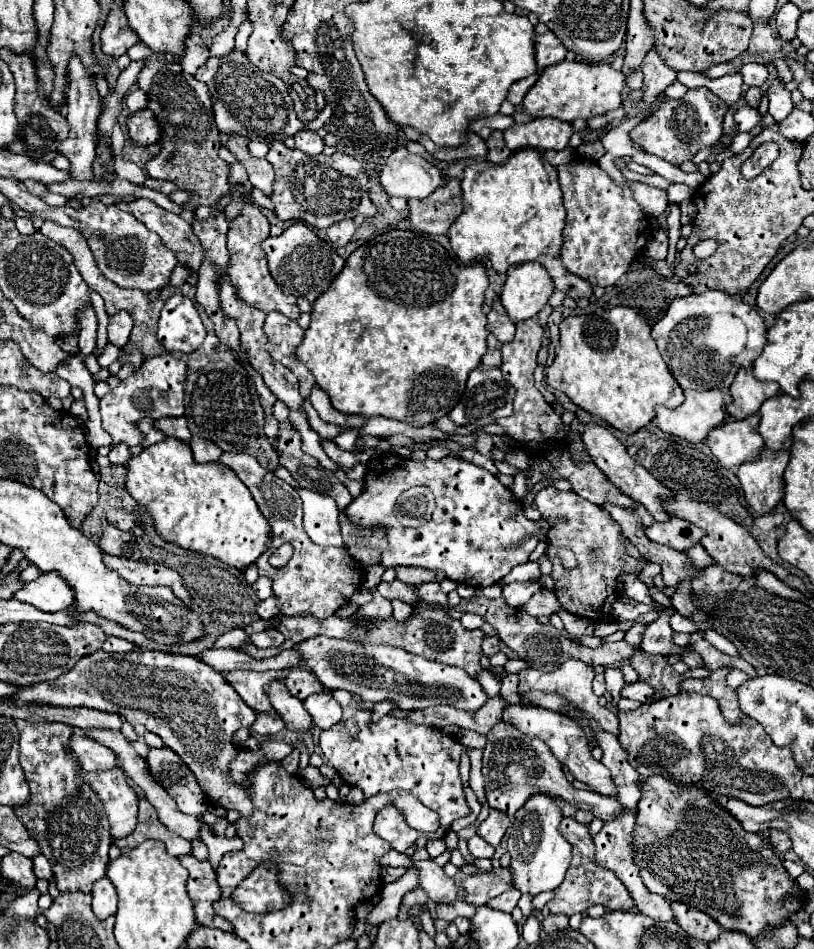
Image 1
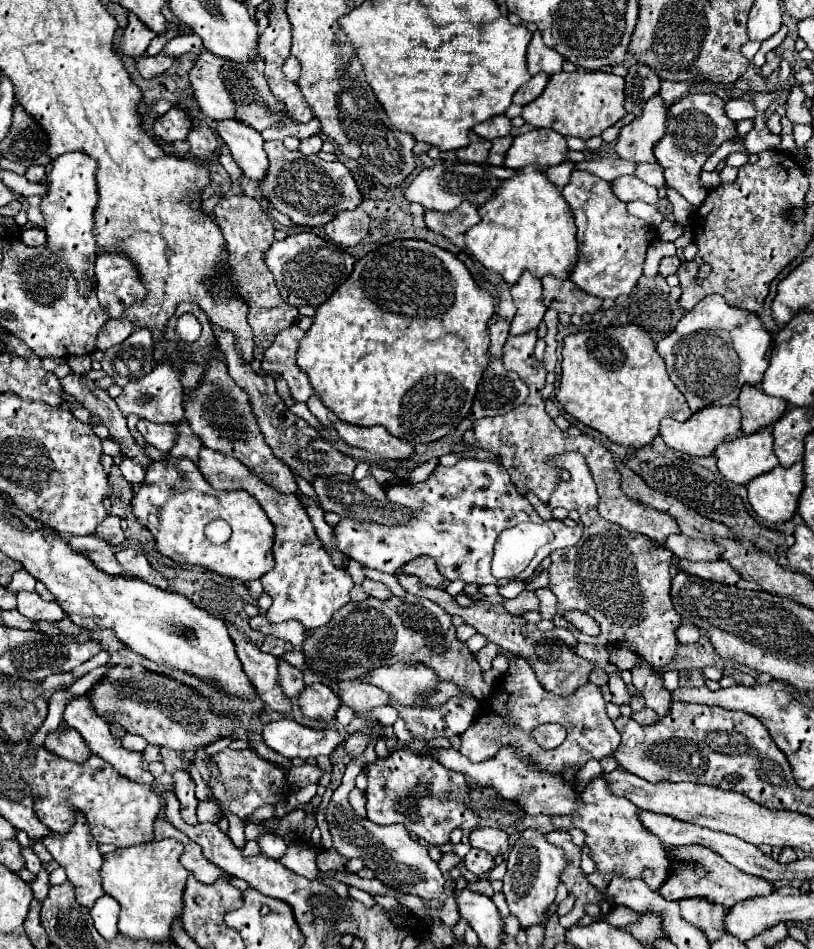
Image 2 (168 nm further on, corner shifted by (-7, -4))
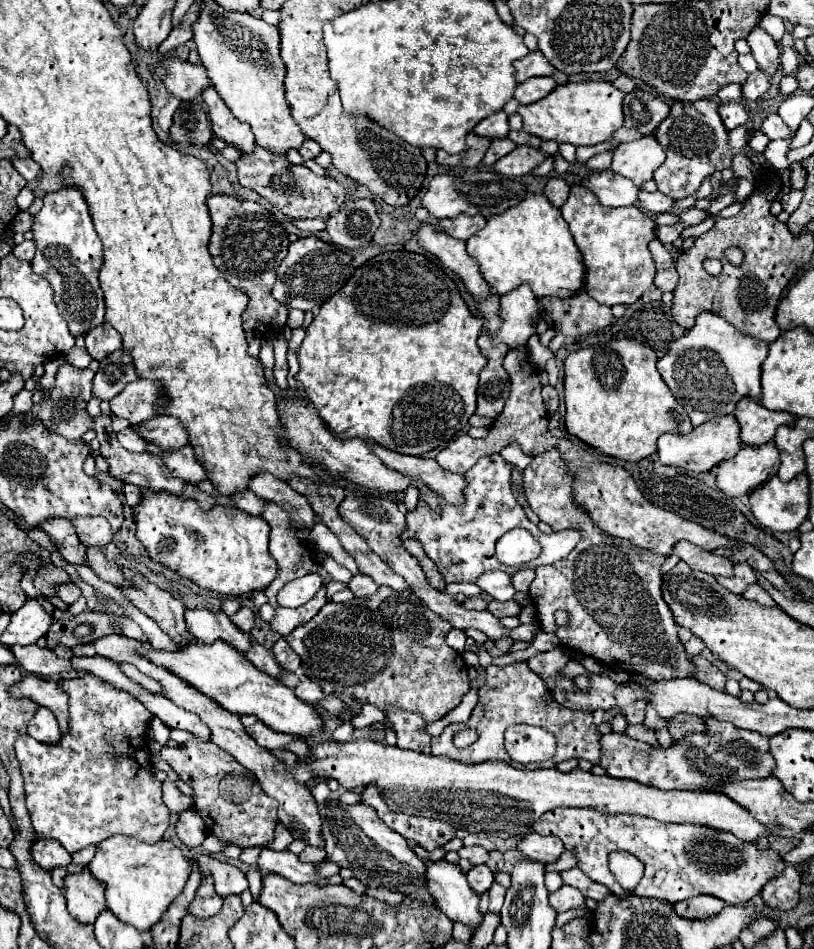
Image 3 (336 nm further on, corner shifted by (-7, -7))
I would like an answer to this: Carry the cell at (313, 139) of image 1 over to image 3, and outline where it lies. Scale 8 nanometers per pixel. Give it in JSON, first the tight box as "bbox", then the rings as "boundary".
{"bbox":[298,139,322,161],"boundary":[[[306,139],[306,141],[302,143],[302,147],[298,149],[298,153],[302,155],[302,159],[304,159],[304,161],[314,159],[320,151],[322,151],[322,149],[320,149],[320,145],[318,145],[316,141],[312,141],[312,139]]]}

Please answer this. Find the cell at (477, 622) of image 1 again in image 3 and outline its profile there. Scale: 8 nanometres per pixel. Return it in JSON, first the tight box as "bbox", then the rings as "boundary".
{"bbox":[446,629,466,653],"boundary":[[[452,629],[452,631],[446,635],[446,643],[448,643],[452,649],[464,653],[464,649],[466,649],[466,633],[460,631],[460,629]]]}

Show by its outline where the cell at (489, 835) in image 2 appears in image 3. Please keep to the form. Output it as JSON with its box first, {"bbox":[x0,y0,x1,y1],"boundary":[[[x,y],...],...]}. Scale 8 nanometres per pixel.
{"bbox":[458,845,490,865],"boundary":[[[480,845],[462,847],[462,849],[458,849],[458,855],[460,855],[460,857],[464,857],[464,859],[468,859],[468,861],[470,861],[470,863],[474,863],[474,865],[486,863],[486,861],[490,859],[490,853],[488,853],[484,847],[480,847]]]}

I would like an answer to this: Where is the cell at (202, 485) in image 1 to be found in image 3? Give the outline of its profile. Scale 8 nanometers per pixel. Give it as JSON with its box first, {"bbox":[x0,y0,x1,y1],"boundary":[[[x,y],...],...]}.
{"bbox":[134,493,276,595],"boundary":[[[144,493],[140,505],[134,509],[136,537],[146,547],[152,561],[178,571],[182,577],[192,579],[204,589],[212,589],[224,595],[246,595],[252,591],[264,591],[268,583],[276,577],[276,561],[268,553],[270,525],[260,515],[250,515],[242,509],[228,505],[214,505],[212,509],[202,509],[194,499],[184,499],[172,493]]]}

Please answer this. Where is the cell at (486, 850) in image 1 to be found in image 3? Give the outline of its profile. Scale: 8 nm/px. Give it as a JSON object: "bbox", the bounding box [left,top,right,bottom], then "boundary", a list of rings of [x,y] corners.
{"bbox":[466,865,494,893],"boundary":[[[474,865],[474,867],[466,873],[466,877],[468,877],[470,887],[472,887],[474,891],[478,891],[478,893],[488,891],[490,885],[492,885],[492,881],[494,881],[494,873],[492,873],[486,865]]]}

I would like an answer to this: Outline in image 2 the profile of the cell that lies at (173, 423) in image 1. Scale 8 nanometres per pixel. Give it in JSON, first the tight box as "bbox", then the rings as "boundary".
{"bbox":[136,420,176,452],"boundary":[[[140,420],[136,430],[142,434],[146,444],[154,446],[160,452],[170,452],[176,442],[176,428],[172,424],[152,424],[148,420]]]}

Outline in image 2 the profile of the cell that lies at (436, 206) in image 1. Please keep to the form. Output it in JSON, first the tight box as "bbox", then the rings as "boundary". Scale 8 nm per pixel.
{"bbox":[424,202,480,238],"boundary":[[[464,202],[464,204],[460,204],[456,210],[448,212],[448,214],[426,210],[424,220],[426,220],[428,230],[432,230],[436,234],[442,234],[446,238],[454,238],[454,236],[464,234],[474,224],[478,224],[480,216],[478,216],[478,208],[476,206]]]}

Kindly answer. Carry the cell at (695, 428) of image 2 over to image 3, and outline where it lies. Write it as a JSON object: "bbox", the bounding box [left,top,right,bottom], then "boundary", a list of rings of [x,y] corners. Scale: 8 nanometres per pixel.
{"bbox":[658,415,742,473],"boundary":[[[722,415],[714,417],[700,427],[694,427],[692,433],[686,435],[674,435],[674,433],[664,433],[658,437],[658,459],[664,465],[676,465],[684,467],[694,473],[710,471],[714,465],[718,465],[724,459],[734,457],[742,447],[740,441],[740,423],[734,419],[734,415]]]}

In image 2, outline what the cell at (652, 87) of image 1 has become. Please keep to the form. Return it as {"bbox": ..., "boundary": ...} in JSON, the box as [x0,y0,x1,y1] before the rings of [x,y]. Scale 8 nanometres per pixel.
{"bbox":[616,96,666,164],"boundary":[[[660,96],[648,100],[640,118],[634,118],[620,130],[616,140],[616,154],[632,164],[656,162],[654,146],[666,130],[666,108]]]}

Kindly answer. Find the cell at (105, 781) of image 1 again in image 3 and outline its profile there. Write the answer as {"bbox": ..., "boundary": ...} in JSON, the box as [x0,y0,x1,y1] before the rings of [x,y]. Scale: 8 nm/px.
{"bbox":[14,675,170,853],"boundary":[[[94,675],[70,679],[60,685],[70,695],[70,733],[64,733],[56,747],[42,745],[30,735],[24,735],[14,743],[24,777],[26,807],[36,835],[60,841],[70,853],[88,845],[98,845],[114,835],[134,837],[144,843],[160,841],[170,823],[170,811],[162,801],[162,783],[152,775],[150,749],[146,741],[152,713],[128,691],[116,689]]]}

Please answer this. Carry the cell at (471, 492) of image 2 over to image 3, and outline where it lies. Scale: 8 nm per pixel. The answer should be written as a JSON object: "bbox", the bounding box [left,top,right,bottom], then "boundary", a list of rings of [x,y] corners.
{"bbox":[406,453,580,583],"boundary":[[[498,453],[482,457],[466,475],[466,487],[464,487],[464,503],[462,505],[450,505],[444,501],[440,493],[436,493],[440,511],[432,509],[424,499],[418,501],[418,505],[406,513],[406,529],[416,535],[416,539],[424,545],[424,551],[428,557],[438,565],[438,571],[444,575],[446,583],[460,583],[470,581],[476,583],[478,577],[486,571],[505,571],[513,576],[518,567],[506,567],[496,563],[494,555],[494,543],[504,535],[504,531],[510,531],[512,527],[524,527],[530,529],[536,539],[540,539],[544,551],[540,557],[536,557],[532,563],[528,563],[530,569],[536,569],[540,565],[556,563],[558,559],[564,559],[580,541],[580,531],[576,529],[564,529],[554,533],[542,533],[536,523],[532,523],[524,509],[518,505],[510,491],[510,473],[512,463],[504,461]]]}

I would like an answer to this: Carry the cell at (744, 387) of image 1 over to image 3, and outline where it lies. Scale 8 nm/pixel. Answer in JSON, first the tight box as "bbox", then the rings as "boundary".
{"bbox":[734,397,794,447],"boundary":[[[742,397],[736,405],[734,415],[742,427],[742,431],[740,431],[742,443],[754,445],[754,447],[772,441],[772,437],[780,425],[792,425],[792,421],[794,421],[792,415],[788,415],[784,411],[770,411],[752,397]]]}

